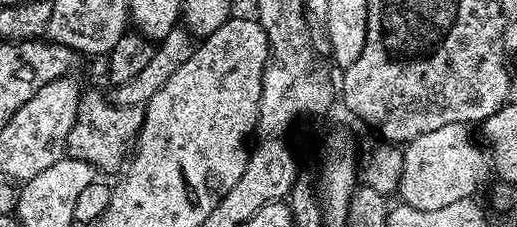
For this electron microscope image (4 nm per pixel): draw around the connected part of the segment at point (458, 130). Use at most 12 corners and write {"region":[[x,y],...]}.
{"region":[[461,123],[406,142],[398,200],[474,198],[484,146]]}

